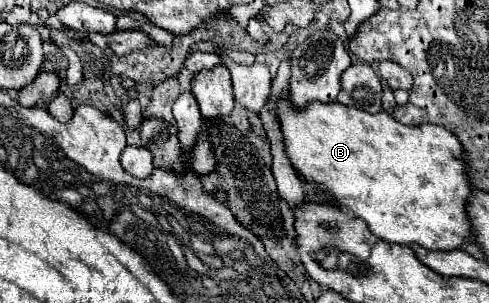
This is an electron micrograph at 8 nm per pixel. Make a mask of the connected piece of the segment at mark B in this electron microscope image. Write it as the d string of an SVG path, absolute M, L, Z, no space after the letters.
M289 92L277 98L277 116L283 148L295 172L305 182L329 192L339 208L351 210L355 216L363 218L377 238L403 246L419 244L427 250L455 250L465 240L471 240L465 214L471 184L465 176L461 142L447 128L435 124L405 126L387 112L369 114L339 102L309 102L305 110L297 110L293 102L289 102Z

